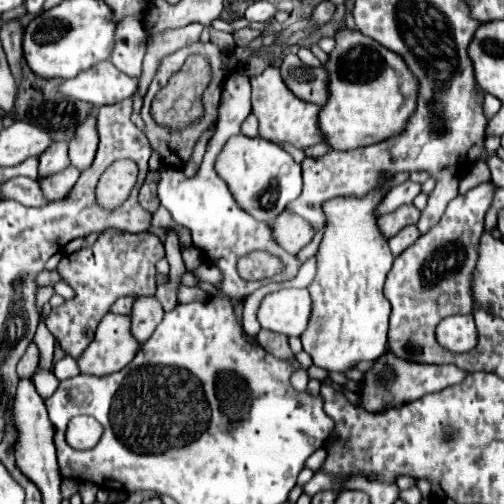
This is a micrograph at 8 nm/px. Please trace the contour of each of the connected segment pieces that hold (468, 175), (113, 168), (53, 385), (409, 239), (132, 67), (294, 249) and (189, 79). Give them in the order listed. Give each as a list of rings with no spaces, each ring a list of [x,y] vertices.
[[[474,163],[468,167],[468,171],[460,177],[460,187],[458,191],[460,193],[466,193],[468,189],[480,185],[480,183],[486,183],[490,179],[490,169],[486,163]]]
[[[114,161],[100,177],[100,183],[96,187],[96,203],[102,209],[116,209],[130,197],[130,191],[136,185],[136,177],[138,165],[134,161]]]
[[[40,365],[36,367],[36,371],[32,375],[32,381],[34,381],[34,385],[38,389],[38,395],[42,399],[48,399],[58,389],[58,379],[54,377],[54,373],[50,369],[42,369]]]
[[[408,225],[404,229],[400,229],[400,233],[396,233],[392,239],[390,239],[390,249],[392,249],[392,255],[400,255],[404,249],[408,249],[416,239],[420,237],[420,231],[416,225]]]
[[[126,17],[116,25],[114,49],[110,61],[124,73],[140,77],[142,59],[146,53],[146,33],[136,17]]]
[[[288,211],[280,213],[280,217],[276,217],[272,231],[274,231],[276,243],[280,243],[280,247],[284,247],[292,255],[296,255],[302,247],[306,247],[314,237],[312,229],[308,229],[308,225],[304,225],[304,221],[300,221],[300,217],[296,217]]]
[[[188,57],[188,61],[184,63],[184,67],[172,75],[172,79],[160,89],[160,93],[154,97],[152,101],[152,115],[160,125],[168,125],[172,129],[184,127],[192,121],[198,121],[202,117],[202,105],[200,105],[200,97],[204,93],[204,89],[208,87],[210,81],[210,65],[206,59],[194,59]]]

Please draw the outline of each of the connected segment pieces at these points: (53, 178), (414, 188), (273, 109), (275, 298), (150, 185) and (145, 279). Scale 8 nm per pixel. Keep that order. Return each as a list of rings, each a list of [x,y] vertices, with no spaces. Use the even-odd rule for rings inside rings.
[[[68,165],[60,173],[54,173],[50,177],[38,179],[38,183],[40,183],[40,189],[42,189],[44,197],[48,201],[56,201],[56,199],[60,199],[60,197],[64,197],[64,195],[70,193],[70,189],[76,183],[78,175],[80,175],[80,171],[74,165]]]
[[[406,181],[406,183],[394,187],[394,189],[386,195],[386,199],[382,201],[382,205],[378,207],[378,215],[392,213],[392,211],[398,209],[400,205],[412,203],[414,197],[420,193],[420,189],[422,189],[422,185],[420,185],[420,183],[414,183],[414,181]]]
[[[268,67],[264,73],[252,77],[250,83],[252,83],[252,113],[258,119],[260,137],[268,141],[288,141],[298,149],[322,143],[322,137],[318,135],[318,125],[316,125],[316,113],[320,111],[320,107],[300,101],[284,85],[284,81],[280,81],[278,67]]]
[[[280,289],[262,299],[256,317],[262,329],[298,337],[308,325],[310,311],[312,303],[306,289]]]
[[[150,171],[140,189],[140,205],[144,205],[144,209],[148,209],[150,213],[156,213],[156,209],[160,207],[160,199],[156,191],[158,181],[160,181],[160,171]]]
[[[104,229],[92,247],[80,249],[76,253],[64,255],[58,271],[64,281],[76,291],[72,301],[52,309],[48,319],[44,321],[62,351],[74,359],[90,345],[96,325],[110,311],[112,303],[124,295],[144,297],[156,293],[156,263],[164,257],[162,241],[150,233],[120,233],[116,229]]]

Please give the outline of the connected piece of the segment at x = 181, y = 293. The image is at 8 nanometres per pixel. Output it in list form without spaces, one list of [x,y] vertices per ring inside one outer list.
[[[181,285],[178,289],[178,301],[180,301],[180,303],[200,301],[200,299],[206,301],[206,297],[210,297],[210,295],[208,295],[204,289],[200,289],[197,286],[188,287]]]

